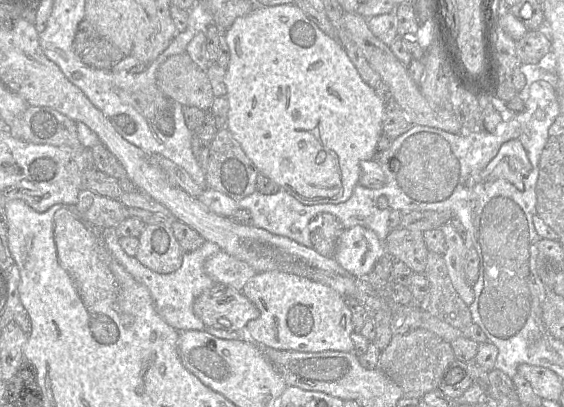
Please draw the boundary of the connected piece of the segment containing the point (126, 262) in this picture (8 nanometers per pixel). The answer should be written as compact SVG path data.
M102 232L103 243L112 257L139 283L150 292L158 315L177 331L204 330L204 322L195 315L193 303L204 290L213 286L213 280L204 271L206 259L221 251L221 248L210 241L191 252L184 252L181 267L171 273L161 274L142 265L135 257L127 255L120 246L120 238L113 232Z

